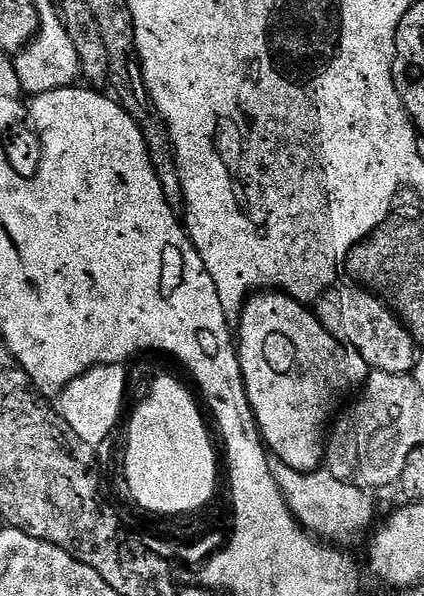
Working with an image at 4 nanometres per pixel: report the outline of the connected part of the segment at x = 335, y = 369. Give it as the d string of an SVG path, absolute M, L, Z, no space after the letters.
M266 289L251 295L242 309L242 318L236 327L236 346L242 379L246 383L246 396L254 410L262 442L272 452L275 460L294 470L311 473L319 470L324 463L328 424L335 414L334 402L338 399L338 390L346 375L348 348L336 337L332 337L332 333L322 327L317 314L306 307L309 306L277 289Z

